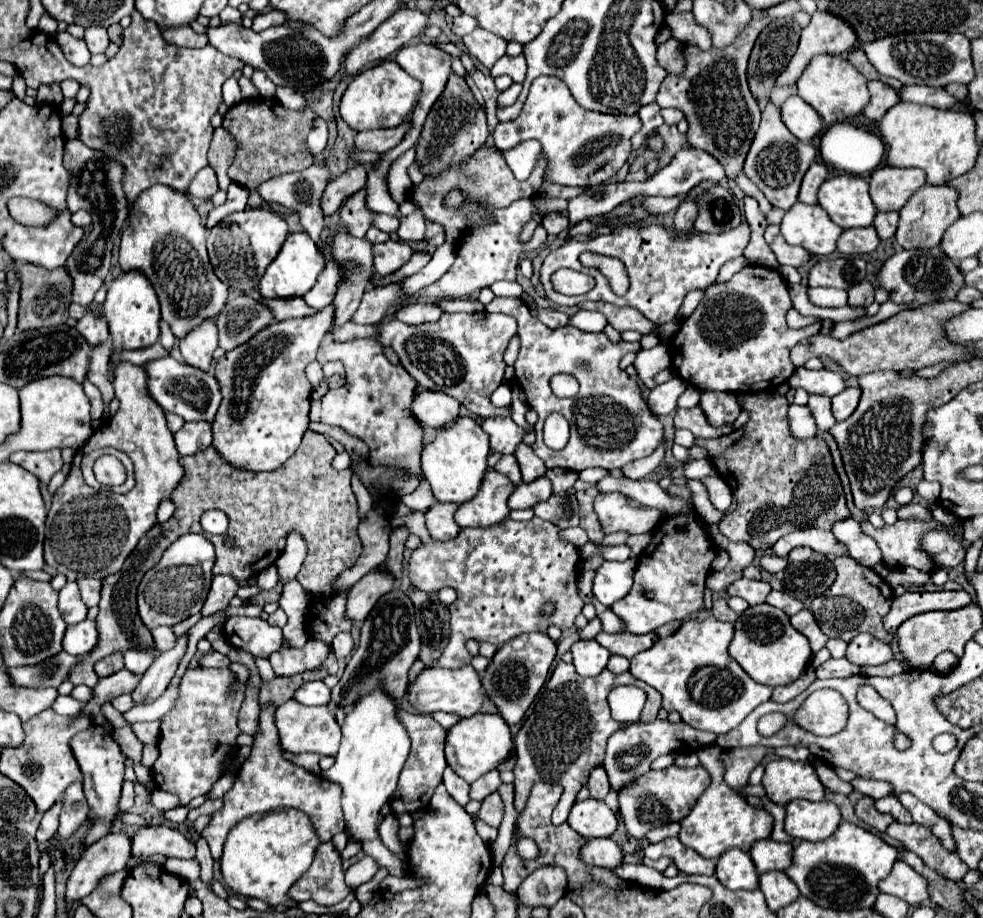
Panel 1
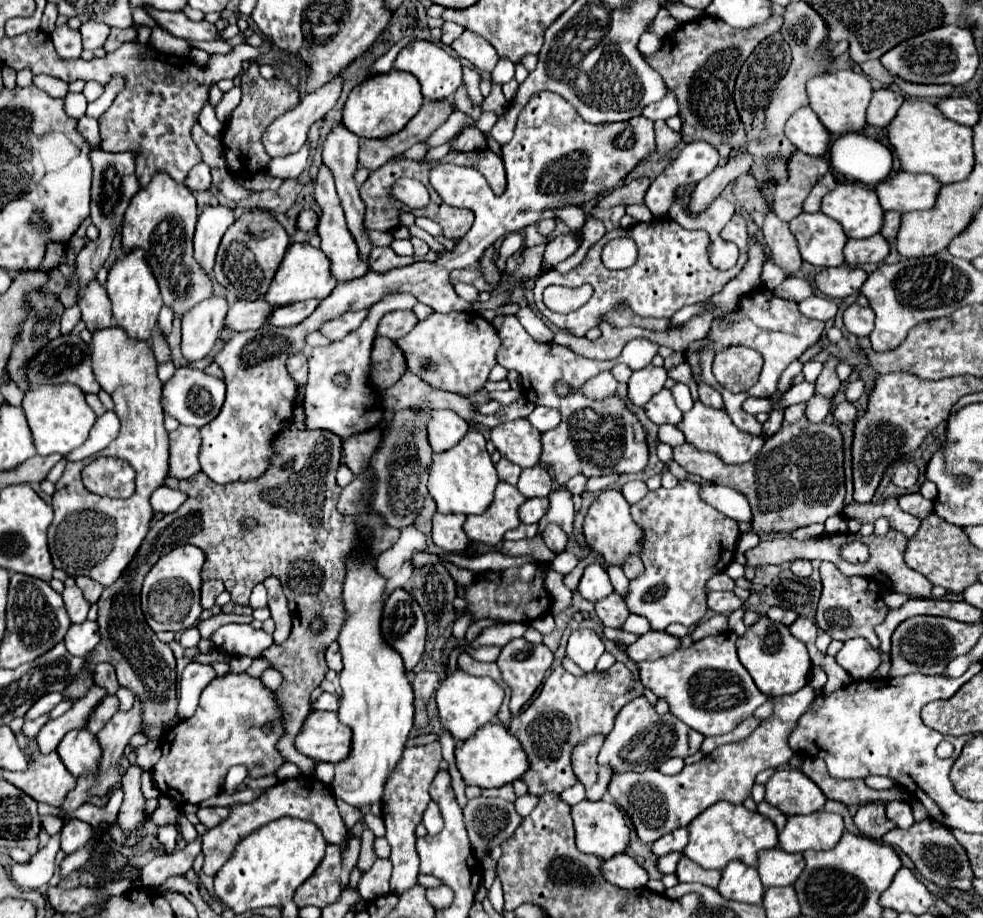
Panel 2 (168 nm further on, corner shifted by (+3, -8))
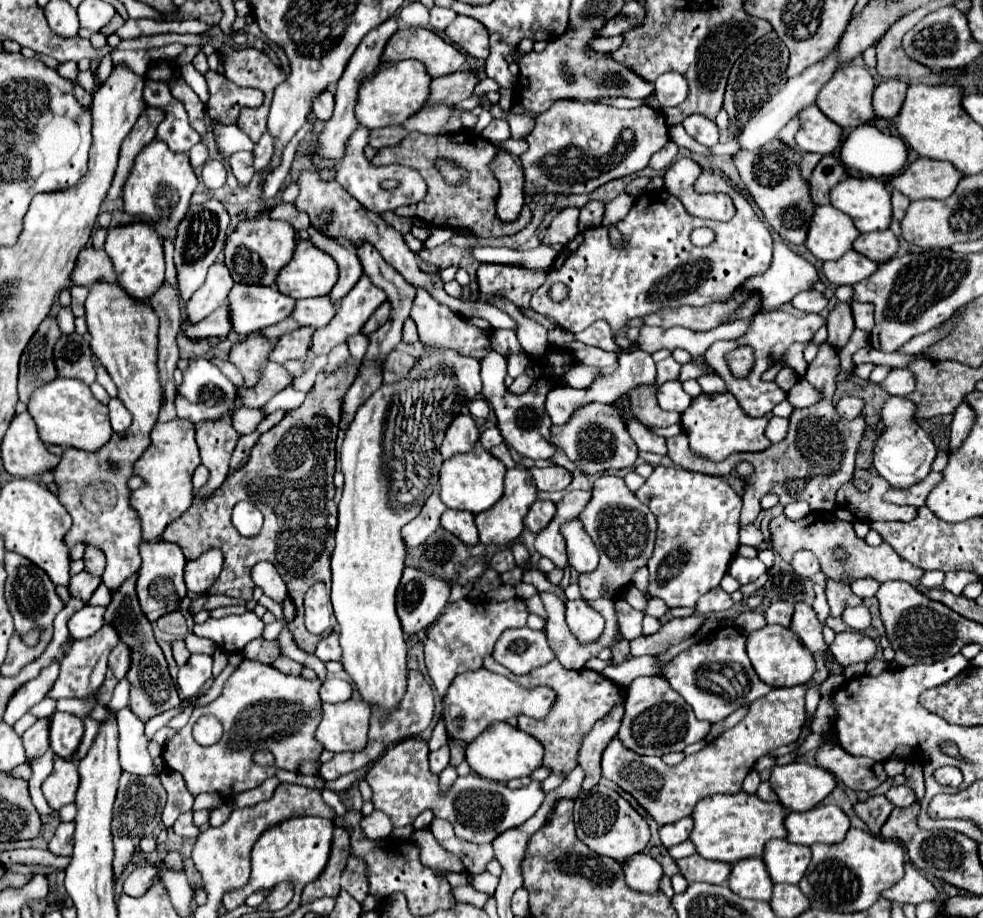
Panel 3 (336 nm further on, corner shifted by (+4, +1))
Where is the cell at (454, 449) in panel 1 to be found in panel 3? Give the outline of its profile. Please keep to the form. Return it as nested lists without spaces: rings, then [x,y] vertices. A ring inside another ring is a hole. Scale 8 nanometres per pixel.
[[[481,443],[469,455],[455,455],[453,459],[445,461],[441,467],[439,487],[441,487],[441,501],[449,509],[467,509],[471,513],[481,513],[493,507],[503,495],[503,479],[505,479],[505,465],[499,459],[493,459]]]

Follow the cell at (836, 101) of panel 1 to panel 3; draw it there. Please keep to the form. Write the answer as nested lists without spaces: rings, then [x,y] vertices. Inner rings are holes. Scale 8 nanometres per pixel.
[[[845,65],[839,67],[833,75],[833,79],[823,87],[823,91],[817,95],[817,107],[831,119],[837,121],[842,128],[854,129],[859,125],[869,123],[875,119],[873,105],[871,105],[871,93],[875,89],[873,77],[867,71],[867,67],[855,67],[855,65]]]

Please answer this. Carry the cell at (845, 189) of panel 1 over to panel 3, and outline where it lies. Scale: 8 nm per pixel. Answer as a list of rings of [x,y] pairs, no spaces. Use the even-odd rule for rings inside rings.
[[[843,179],[831,191],[831,205],[847,213],[861,233],[885,231],[893,219],[891,193],[879,179]]]

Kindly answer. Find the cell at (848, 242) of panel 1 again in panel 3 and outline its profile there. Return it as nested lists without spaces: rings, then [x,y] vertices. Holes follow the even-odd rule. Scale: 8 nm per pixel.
[[[891,229],[877,231],[877,233],[863,233],[861,237],[855,239],[853,249],[875,263],[885,263],[895,257],[899,249],[899,241]]]

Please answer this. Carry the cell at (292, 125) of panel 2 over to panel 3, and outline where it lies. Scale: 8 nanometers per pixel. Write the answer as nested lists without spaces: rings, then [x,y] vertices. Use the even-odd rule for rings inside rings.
[[[265,133],[259,139],[259,143],[255,145],[255,149],[253,149],[253,169],[255,171],[265,169],[269,159],[271,159],[271,155],[273,155],[273,137],[269,133]]]

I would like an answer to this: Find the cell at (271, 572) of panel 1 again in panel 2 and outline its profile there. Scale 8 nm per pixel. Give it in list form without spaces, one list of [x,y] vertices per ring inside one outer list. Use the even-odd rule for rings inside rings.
[[[264,584],[254,586],[252,596],[250,596],[250,604],[252,604],[252,608],[264,608],[266,606],[266,588],[264,588]]]

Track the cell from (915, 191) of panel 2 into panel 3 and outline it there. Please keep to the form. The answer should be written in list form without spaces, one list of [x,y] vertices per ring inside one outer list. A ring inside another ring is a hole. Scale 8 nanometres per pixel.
[[[917,159],[903,173],[893,177],[891,185],[905,193],[911,201],[915,199],[947,199],[963,173],[949,161]]]

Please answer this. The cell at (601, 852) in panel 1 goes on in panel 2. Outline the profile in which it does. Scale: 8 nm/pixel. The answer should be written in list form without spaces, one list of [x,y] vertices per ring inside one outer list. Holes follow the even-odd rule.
[[[618,854],[618,856],[602,860],[600,872],[610,884],[626,888],[626,890],[642,888],[648,882],[646,870],[642,866],[638,866],[636,860],[630,858],[628,854]]]

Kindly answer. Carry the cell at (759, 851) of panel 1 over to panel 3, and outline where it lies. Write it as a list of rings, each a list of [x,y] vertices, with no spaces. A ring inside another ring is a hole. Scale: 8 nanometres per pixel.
[[[773,839],[765,845],[763,861],[773,883],[799,883],[811,863],[811,849],[793,845],[787,839]]]

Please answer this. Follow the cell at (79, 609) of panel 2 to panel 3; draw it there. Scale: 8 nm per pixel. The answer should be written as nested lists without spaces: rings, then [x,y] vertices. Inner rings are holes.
[[[81,571],[71,577],[71,595],[77,595],[77,597],[89,601],[93,591],[99,587],[99,583],[101,583],[101,577],[91,575],[87,571]]]

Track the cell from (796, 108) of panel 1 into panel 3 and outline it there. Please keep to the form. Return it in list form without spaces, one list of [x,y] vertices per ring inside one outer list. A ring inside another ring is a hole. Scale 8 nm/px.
[[[817,105],[805,107],[799,115],[801,127],[795,135],[795,143],[801,147],[801,151],[829,155],[841,145],[841,127],[829,121]]]

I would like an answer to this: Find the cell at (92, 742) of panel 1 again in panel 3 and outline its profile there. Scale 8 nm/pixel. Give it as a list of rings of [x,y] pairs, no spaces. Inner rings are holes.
[[[51,713],[49,715],[49,747],[59,757],[71,757],[83,737],[83,721],[69,713]]]

